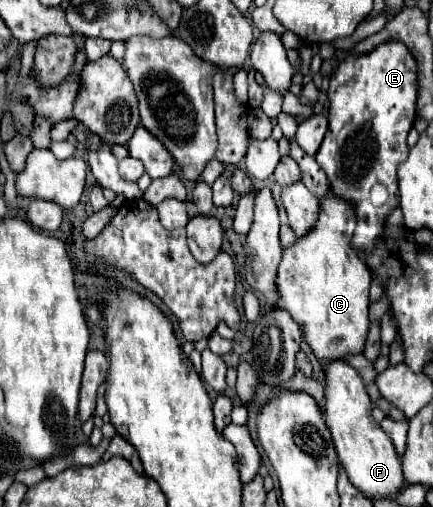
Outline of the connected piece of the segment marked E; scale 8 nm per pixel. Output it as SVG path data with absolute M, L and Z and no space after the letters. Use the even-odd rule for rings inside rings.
M385 41L377 45L373 51L367 55L357 55L357 57L347 57L345 61L339 63L331 83L329 83L329 131L315 155L317 163L321 169L327 173L331 191L349 201L355 209L355 217L359 227L355 227L351 247L357 249L359 253L371 253L373 251L373 241L381 237L383 225L387 215L399 207L399 187L397 187L397 167L407 159L409 155L409 145L407 145L407 135L409 129L413 127L415 121L415 101L417 101L417 61L413 59L411 51L407 49L405 43L401 41ZM383 185L387 189L387 199L383 203L373 203L371 191L373 187Z

